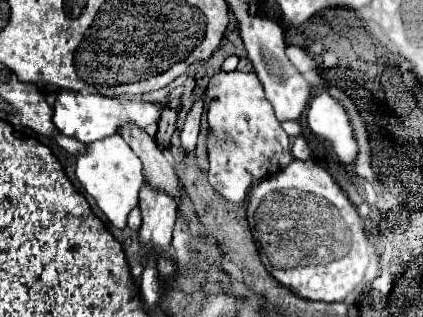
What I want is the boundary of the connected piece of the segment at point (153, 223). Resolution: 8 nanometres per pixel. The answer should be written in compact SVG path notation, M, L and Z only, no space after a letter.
M143 185L139 191L139 209L143 215L143 225L139 231L141 245L151 249L151 245L159 245L167 255L171 243L171 231L177 219L177 205L175 199L151 185Z

